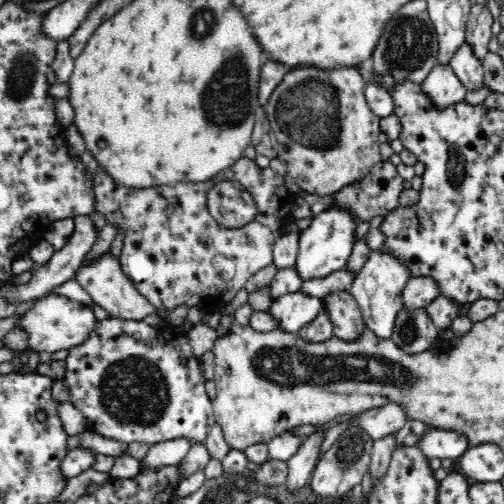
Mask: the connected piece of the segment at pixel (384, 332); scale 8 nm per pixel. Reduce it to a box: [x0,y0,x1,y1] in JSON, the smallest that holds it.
[351,252,410,339]

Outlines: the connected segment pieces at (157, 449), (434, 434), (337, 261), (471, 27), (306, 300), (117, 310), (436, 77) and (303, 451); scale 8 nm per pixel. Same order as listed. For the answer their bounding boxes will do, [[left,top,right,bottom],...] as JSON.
[[140,438,190,471],[417,429,469,458],[294,207,357,279],[465,4,494,61],[269,292,322,333],[74,254,158,321],[420,65,467,111],[284,432,323,492]]

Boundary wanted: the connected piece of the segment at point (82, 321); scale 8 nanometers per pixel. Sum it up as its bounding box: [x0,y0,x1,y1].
[16,292,96,354]

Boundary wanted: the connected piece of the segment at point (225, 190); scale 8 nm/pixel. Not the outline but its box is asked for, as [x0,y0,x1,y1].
[207,181,256,229]

